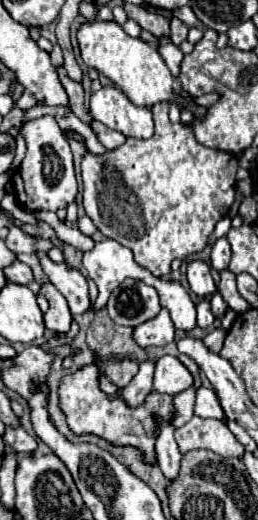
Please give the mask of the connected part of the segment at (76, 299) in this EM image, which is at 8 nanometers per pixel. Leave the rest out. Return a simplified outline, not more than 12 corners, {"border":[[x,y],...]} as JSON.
{"border":[[40,255],[44,273],[66,297],[71,314],[92,307],[86,277]]}

